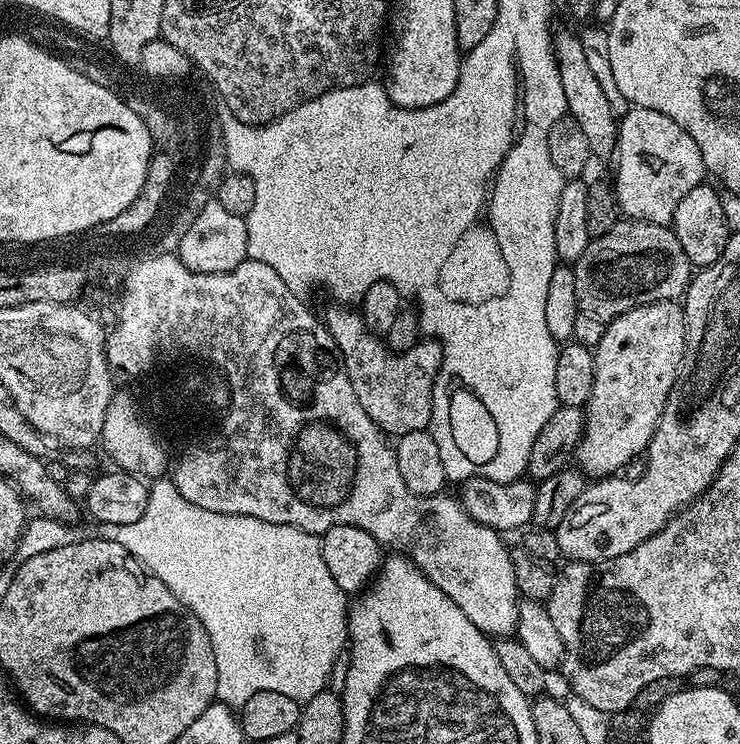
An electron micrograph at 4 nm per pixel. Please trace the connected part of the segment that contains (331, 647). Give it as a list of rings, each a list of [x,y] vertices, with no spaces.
[[[164,478],[164,524],[160,524],[158,544],[144,544],[144,546],[132,548],[128,553],[139,564],[144,565],[152,575],[157,576],[175,594],[178,602],[182,602],[187,606],[188,611],[195,614],[202,622],[203,627],[208,624],[208,620],[212,620],[212,628],[205,628],[205,630],[210,638],[210,646],[214,650],[216,694],[223,703],[240,710],[243,709],[244,703],[250,698],[254,698],[254,694],[266,690],[274,690],[274,694],[286,694],[286,698],[304,702],[329,687],[334,662],[341,659],[342,653],[349,643],[348,609],[350,604],[346,599],[346,593],[330,576],[323,557],[321,541],[313,533],[304,532],[301,528],[291,528],[285,524],[262,522],[262,518],[250,518],[238,514],[218,514],[214,510],[202,510],[202,506],[194,506],[190,502],[186,502],[186,498],[182,498],[176,487],[172,485],[171,479]]]

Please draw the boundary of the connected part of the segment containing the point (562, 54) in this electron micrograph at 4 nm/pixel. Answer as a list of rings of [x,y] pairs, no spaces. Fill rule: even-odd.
[[[557,31],[554,36],[556,65],[558,78],[562,78],[562,90],[568,103],[567,115],[582,126],[582,134],[586,137],[586,146],[590,146],[593,157],[611,157],[616,151],[616,129],[618,113],[610,106],[610,98],[606,98],[606,90],[602,90],[602,82],[590,70],[590,62],[584,53],[584,42],[579,35],[572,32]]]

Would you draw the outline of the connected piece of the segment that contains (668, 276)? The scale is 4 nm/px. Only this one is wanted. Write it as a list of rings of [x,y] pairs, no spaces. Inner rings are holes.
[[[624,218],[606,234],[589,239],[586,250],[575,260],[574,294],[578,298],[578,309],[583,315],[607,322],[615,316],[626,314],[626,310],[634,306],[659,300],[679,301],[688,291],[688,282],[693,275],[692,263],[686,258],[686,250],[682,250],[682,242],[678,242],[671,227]]]

